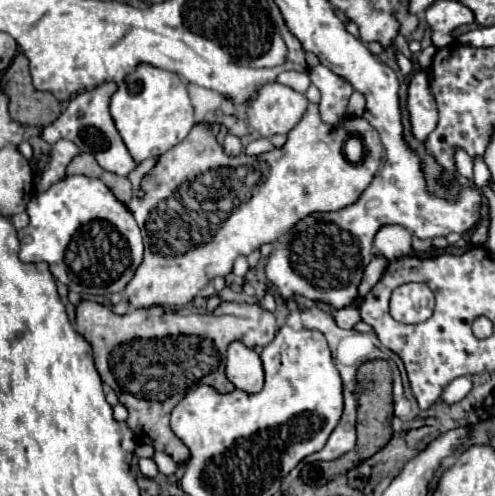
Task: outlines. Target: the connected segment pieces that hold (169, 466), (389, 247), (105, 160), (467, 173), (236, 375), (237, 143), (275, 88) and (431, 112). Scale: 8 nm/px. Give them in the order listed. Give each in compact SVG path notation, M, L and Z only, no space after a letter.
M155 454L155 456L153 456L153 460L157 462L159 472L161 472L161 474L165 474L165 476L175 474L175 472L177 472L177 468L179 468L179 464L177 464L177 462L173 462L173 458L169 458L169 454Z
M397 224L381 226L381 230L377 230L377 234L375 234L373 246L387 260L407 256L411 252L411 232L403 226L397 226Z
M103 82L101 86L97 86L97 90L77 94L75 98L71 98L67 102L67 108L61 112L61 116L51 126L43 128L41 138L49 144L55 144L57 140L67 138L67 140L75 142L81 152L93 154L103 170L115 172L119 176L127 176L135 168L135 160L129 156L129 152L113 124L113 118L109 114L109 100L115 94L115 90L117 90L115 82Z
M455 150L455 162L457 162L459 174L471 180L473 178L473 160L463 150Z
M233 342L227 350L227 378L237 390L257 394L263 388L263 368L259 354L241 342Z
M227 136L225 142L223 142L223 148L225 148L225 152L229 156L239 156L243 152L243 144L241 144L241 140L237 136Z
M269 82L261 86L247 102L247 122L261 136L287 134L303 116L307 98L293 88Z
M413 72L407 88L407 108L411 116L411 134L423 142L437 124L437 106L429 92L425 72Z

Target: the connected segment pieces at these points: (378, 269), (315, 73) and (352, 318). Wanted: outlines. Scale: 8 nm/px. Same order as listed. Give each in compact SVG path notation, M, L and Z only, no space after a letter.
M373 258L369 262L369 266L365 268L365 274L361 278L361 286L357 290L357 296L365 296L373 288L373 284L381 278L383 270L385 270L385 258Z
M317 64L315 68L309 70L311 82L319 88L321 92L321 102L319 102L319 114L325 124L339 124L345 118L347 102L351 96L351 84L333 74L329 68Z
M353 302L349 306L343 306L341 310L337 310L335 314L335 322L341 328L353 328L357 322L361 322L361 314L359 314L359 306Z

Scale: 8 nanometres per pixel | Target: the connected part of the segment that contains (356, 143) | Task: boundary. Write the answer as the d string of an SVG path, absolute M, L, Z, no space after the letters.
M349 138L345 142L345 156L353 164L359 164L361 162L361 158L365 156L365 146L363 146L361 138Z

